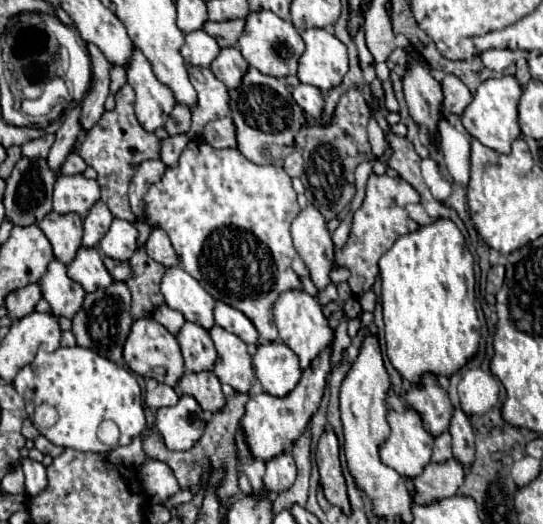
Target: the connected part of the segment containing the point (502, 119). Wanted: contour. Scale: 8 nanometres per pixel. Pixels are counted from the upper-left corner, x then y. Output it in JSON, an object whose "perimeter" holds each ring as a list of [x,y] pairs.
{"perimeter":[[[503,75],[499,79],[491,77],[481,83],[477,93],[473,95],[473,101],[463,111],[463,127],[469,131],[471,137],[479,139],[485,147],[495,149],[497,153],[509,153],[511,143],[521,135],[519,123],[517,123],[517,105],[521,99],[521,85],[517,83],[515,75]]]}

